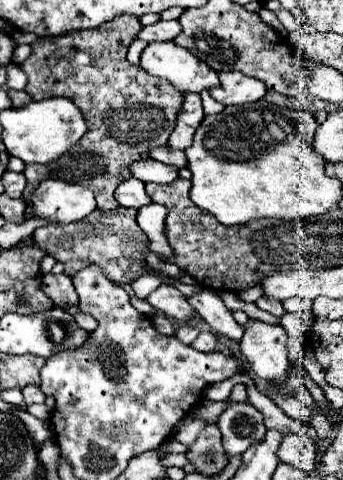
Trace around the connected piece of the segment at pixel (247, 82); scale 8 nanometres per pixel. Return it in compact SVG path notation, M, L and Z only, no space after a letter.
M223 72L223 74L219 74L219 80L221 80L221 84L211 88L209 94L225 106L255 102L255 100L263 98L263 94L267 92L267 88L261 80L245 76L241 72Z

